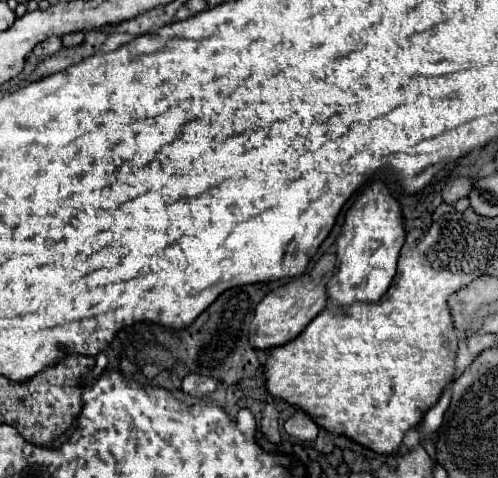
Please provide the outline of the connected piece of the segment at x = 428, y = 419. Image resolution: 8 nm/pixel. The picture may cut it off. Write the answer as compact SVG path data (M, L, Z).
M446 386L442 390L438 402L426 412L426 416L424 416L424 434L434 434L440 428L444 410L448 408L448 402L450 402L450 386Z

